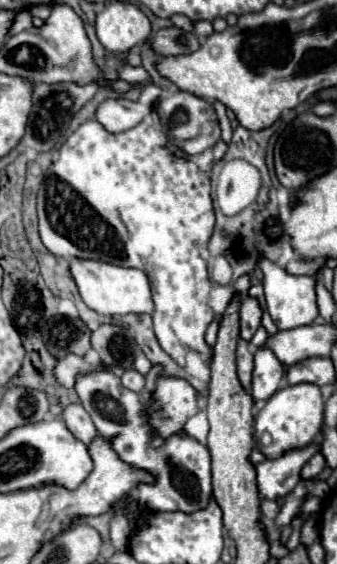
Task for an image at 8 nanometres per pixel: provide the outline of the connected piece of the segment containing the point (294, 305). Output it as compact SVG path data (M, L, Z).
M262 258L260 270L264 272L264 296L266 296L266 308L278 326L278 330L292 330L298 326L312 324L318 316L318 304L316 304L316 280L312 276L294 276L288 274L284 268L276 266L274 262Z

